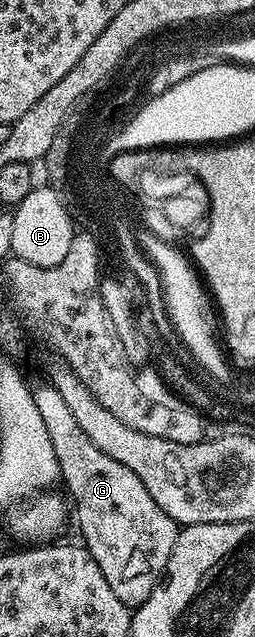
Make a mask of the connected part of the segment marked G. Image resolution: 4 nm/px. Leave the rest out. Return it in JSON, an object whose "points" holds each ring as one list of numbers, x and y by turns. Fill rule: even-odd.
{"points":[[42,384,43,386,35,386,31,391,33,396,33,404,37,404,37,412,41,412,41,420,45,423,45,429,49,432,49,440,53,443,53,453,57,456,57,464,59,465,59,472,61,475,62,485,67,485,66,493,69,495,70,501,73,503,73,518,79,521,79,530,83,533,81,538,82,545,87,547,87,551,93,556,93,560,97,560,97,568,101,568,101,573,105,576,105,581,108,582,109,588,113,588,113,593,116,594,117,600,121,600,121,604,125,604,128,608,134,608,145,604,145,600,149,600,149,596,153,592,153,588,158,586,162,577,163,571,166,570,169,564,169,556,173,552,173,544,177,540,180,527,157,506,157,501,153,500,149,491,142,484,141,480,134,475,123,464,119,464,113,457,107,456,105,452,101,452,93,440,89,440,89,436,85,436,85,432,81,432,81,428,77,428,77,419,71,415,71,411,65,404,65,400,61,397,61,392,57,392,57,388,53,388,49,384]]}

